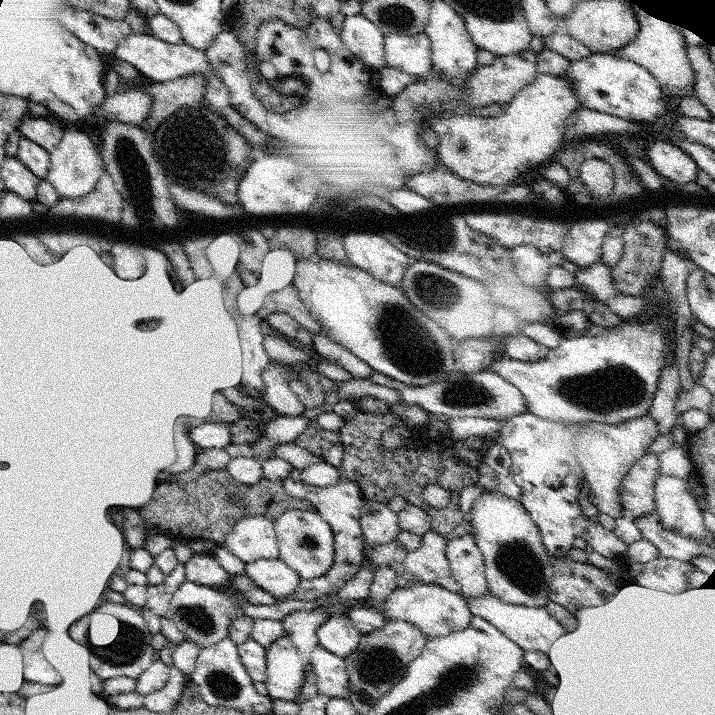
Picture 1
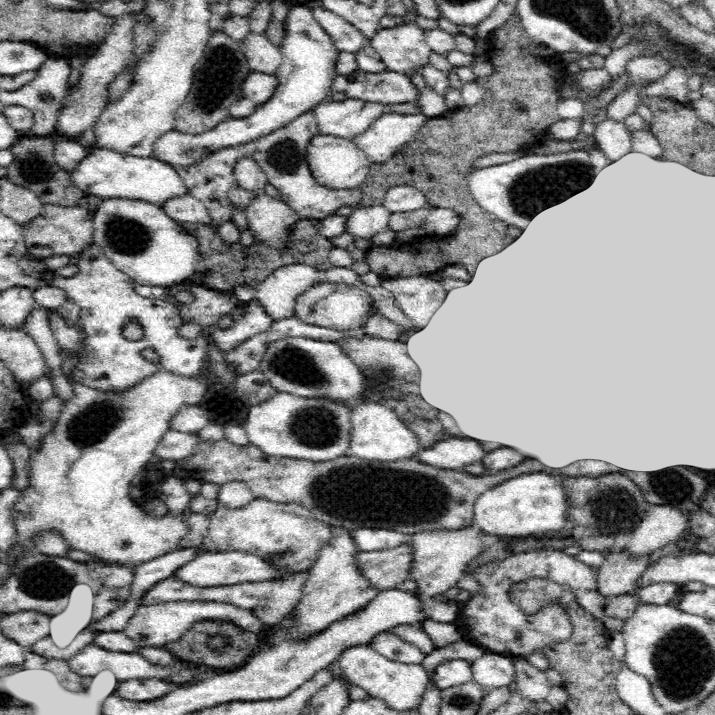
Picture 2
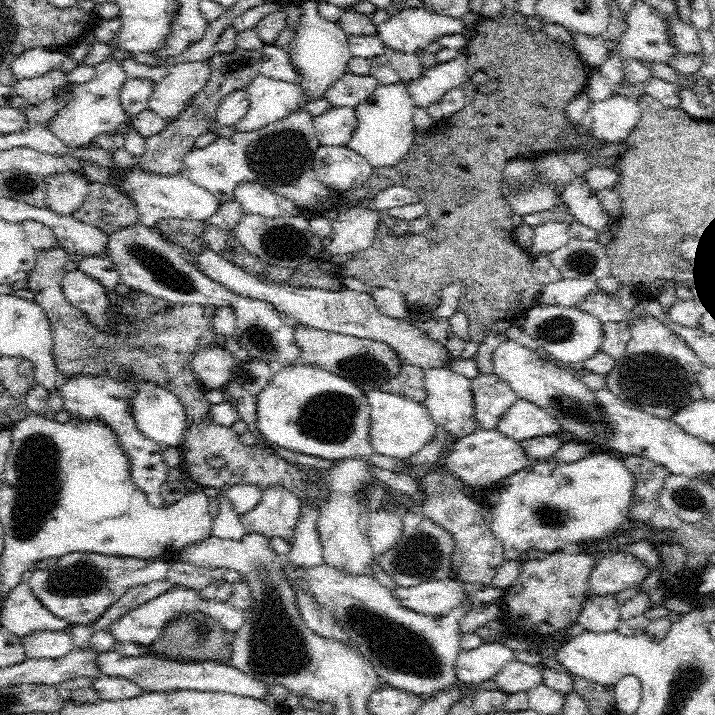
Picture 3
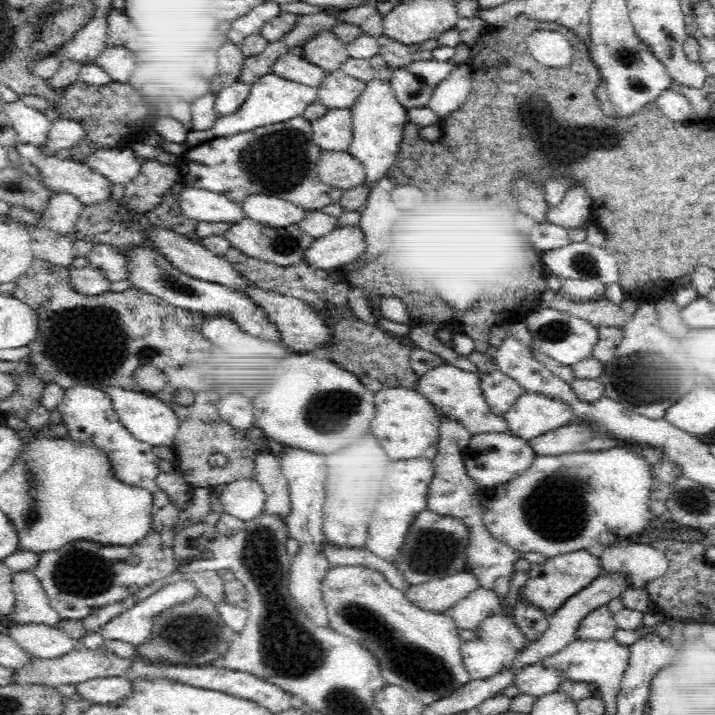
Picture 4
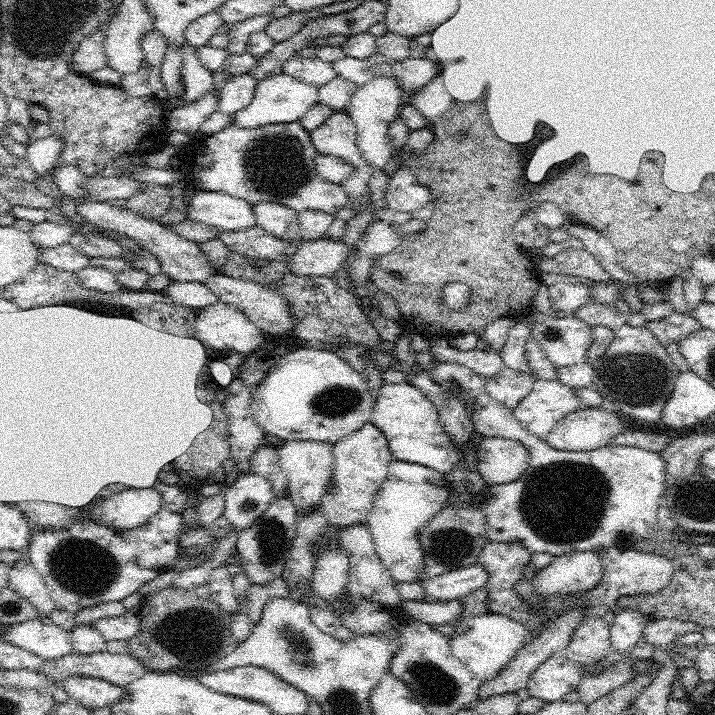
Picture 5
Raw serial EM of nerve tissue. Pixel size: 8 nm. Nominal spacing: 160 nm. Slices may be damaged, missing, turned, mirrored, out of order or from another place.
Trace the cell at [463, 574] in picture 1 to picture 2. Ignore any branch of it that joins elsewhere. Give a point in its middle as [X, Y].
[185, 209]

